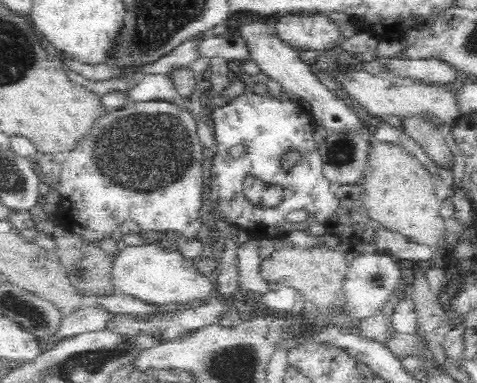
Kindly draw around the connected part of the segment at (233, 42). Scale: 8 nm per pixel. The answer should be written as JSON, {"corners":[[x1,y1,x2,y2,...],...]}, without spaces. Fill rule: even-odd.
{"corners":[[239,32,236,34,221,34,205,36,198,44,199,55,209,59,225,58,233,64,240,64,251,57,249,45]]}

